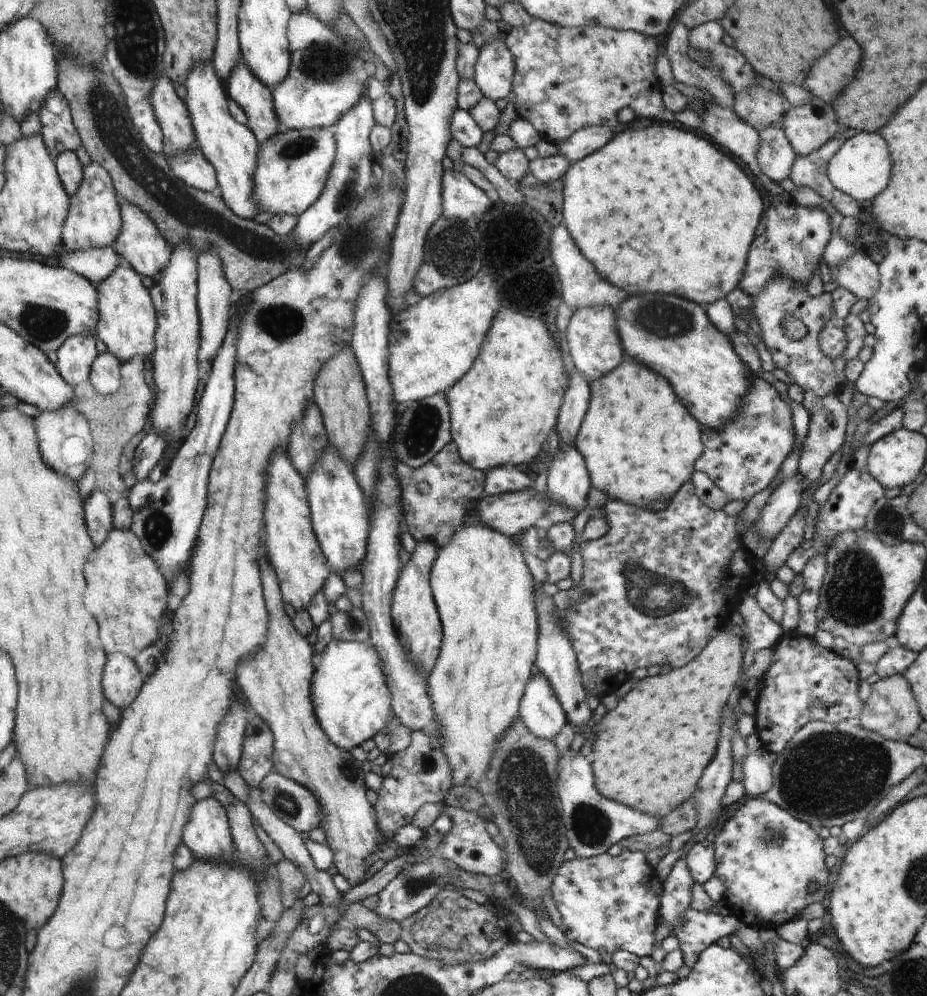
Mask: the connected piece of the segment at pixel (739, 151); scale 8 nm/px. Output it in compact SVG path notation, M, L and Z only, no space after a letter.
M696 87L694 90L686 90L686 92L682 92L682 94L685 94L686 98L688 98L689 110L696 112L702 119L702 122L704 122L704 128L706 128L705 132L712 138L711 140L716 142L718 146L730 150L732 156L742 158L742 162L750 168L752 174L755 174L756 178L764 184L764 188L770 192L774 203L788 203L792 201L792 196L780 187L780 183L773 181L761 171L759 162L757 161L761 141L759 132L748 123L745 123L733 110L731 111L718 106L715 103L715 98L706 89L700 89L702 88Z

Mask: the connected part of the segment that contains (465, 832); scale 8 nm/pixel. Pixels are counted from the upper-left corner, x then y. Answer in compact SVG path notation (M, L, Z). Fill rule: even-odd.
M444 802L437 805L441 809L442 814L452 820L452 827L448 833L443 835L442 843L437 846L436 852L442 855L450 864L456 866L456 868L460 867L469 873L494 878L498 878L498 874L502 874L502 878L505 875L503 868L505 865L504 852L488 834L483 819L477 813L450 806Z

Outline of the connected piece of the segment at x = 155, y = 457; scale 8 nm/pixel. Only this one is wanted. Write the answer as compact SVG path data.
M148 432L134 450L132 468L138 480L148 479L148 474L163 458L166 441L157 432Z

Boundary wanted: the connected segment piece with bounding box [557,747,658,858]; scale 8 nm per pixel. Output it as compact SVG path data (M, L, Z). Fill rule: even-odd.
M565 750L558 757L558 796L562 805L562 818L566 829L569 847L575 852L576 857L590 858L606 853L612 844L622 843L625 838L634 835L643 835L658 829L658 819L631 809L618 801L613 801L602 796L596 790L591 763L585 757L585 751Z

